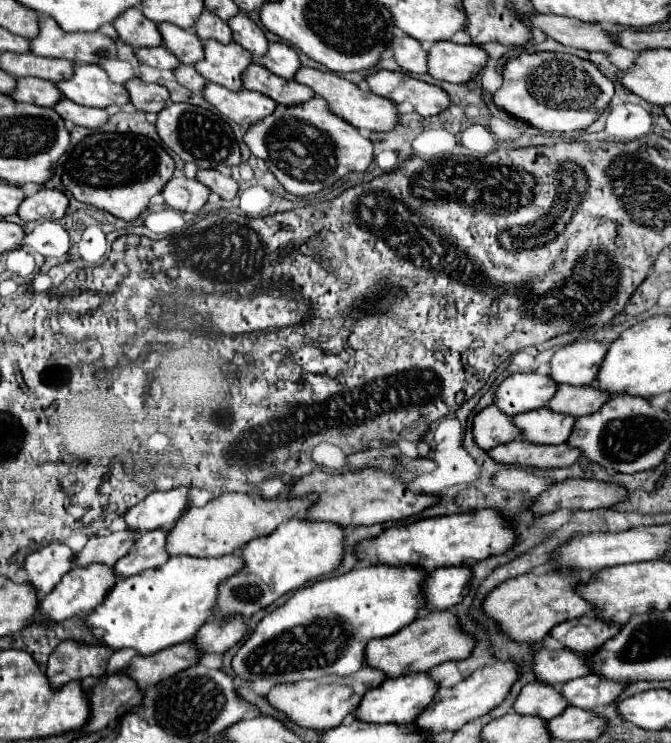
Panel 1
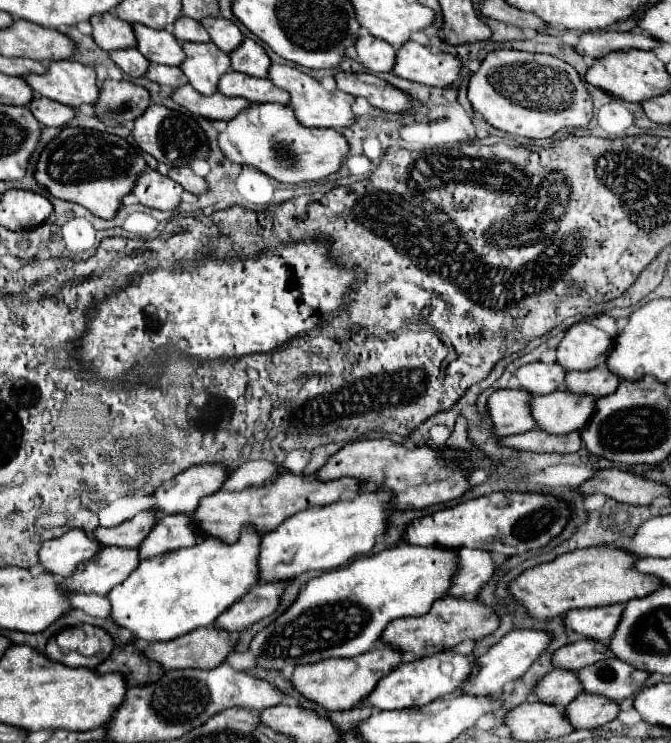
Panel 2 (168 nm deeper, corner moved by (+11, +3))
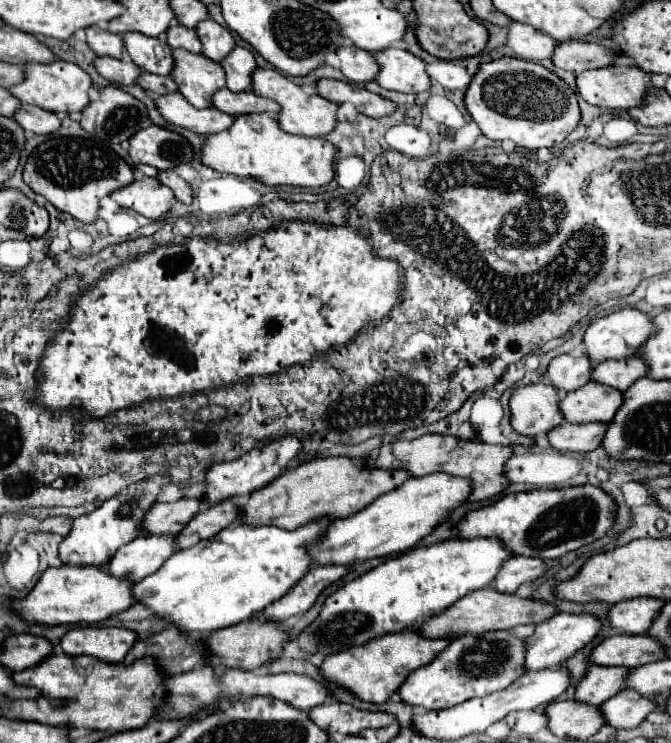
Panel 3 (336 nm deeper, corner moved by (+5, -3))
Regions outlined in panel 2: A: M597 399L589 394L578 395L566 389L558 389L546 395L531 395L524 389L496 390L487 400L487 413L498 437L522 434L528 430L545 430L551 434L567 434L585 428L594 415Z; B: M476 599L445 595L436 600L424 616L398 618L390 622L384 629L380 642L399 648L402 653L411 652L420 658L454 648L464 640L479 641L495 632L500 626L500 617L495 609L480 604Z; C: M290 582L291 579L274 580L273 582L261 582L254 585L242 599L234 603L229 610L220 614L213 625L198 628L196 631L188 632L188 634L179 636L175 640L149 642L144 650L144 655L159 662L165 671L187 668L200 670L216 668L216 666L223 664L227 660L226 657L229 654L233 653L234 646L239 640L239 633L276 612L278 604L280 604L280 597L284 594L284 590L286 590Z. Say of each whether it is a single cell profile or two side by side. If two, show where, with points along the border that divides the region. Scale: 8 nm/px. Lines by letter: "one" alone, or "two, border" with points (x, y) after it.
A: two, border (533, 395), (530, 400), (531, 415), (535, 420), (537, 428)
B: one
C: two, border (214, 624), (224, 630), (237, 634)

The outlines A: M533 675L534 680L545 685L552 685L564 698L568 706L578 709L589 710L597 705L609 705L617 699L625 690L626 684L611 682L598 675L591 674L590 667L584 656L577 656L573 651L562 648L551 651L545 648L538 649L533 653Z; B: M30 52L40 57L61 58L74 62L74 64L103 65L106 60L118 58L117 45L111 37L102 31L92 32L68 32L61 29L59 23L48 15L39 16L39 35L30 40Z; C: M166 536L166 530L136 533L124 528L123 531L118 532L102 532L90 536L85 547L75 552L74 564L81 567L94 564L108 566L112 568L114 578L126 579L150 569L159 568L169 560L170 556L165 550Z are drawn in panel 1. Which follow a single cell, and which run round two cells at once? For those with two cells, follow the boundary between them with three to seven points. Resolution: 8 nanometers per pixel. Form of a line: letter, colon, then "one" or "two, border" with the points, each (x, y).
A: two, border (590, 674), (578, 676), (555, 686)
B: one
C: two, border (137, 533), (131, 548), (111, 567)

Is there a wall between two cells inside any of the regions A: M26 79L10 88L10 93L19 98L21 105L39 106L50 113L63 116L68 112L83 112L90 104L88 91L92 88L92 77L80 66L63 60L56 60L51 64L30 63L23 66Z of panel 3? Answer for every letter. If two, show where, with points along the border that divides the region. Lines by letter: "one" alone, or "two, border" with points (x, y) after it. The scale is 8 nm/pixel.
A: one

